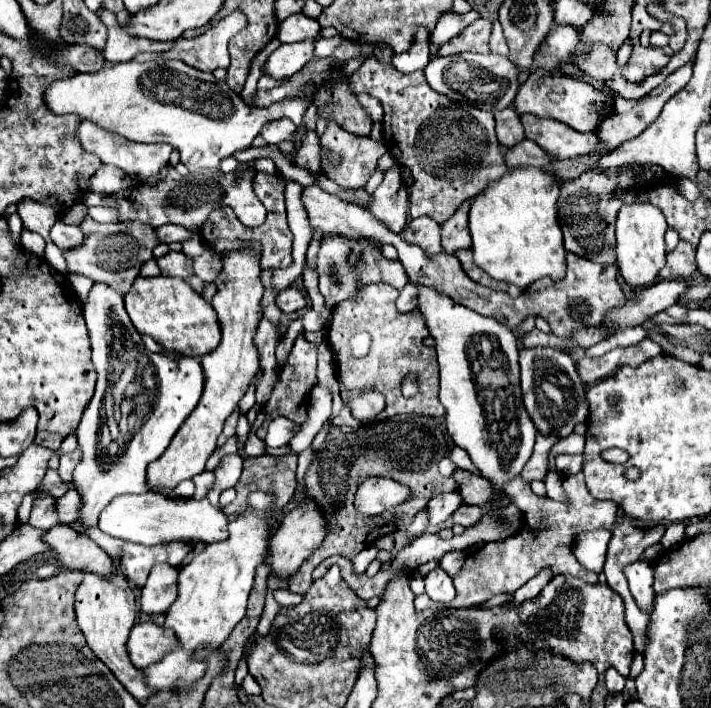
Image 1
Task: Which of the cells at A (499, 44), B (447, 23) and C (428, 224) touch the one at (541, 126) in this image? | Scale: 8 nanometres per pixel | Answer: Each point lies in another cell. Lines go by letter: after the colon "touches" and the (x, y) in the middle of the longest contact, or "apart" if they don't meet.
A: apart
B: apart
C: apart

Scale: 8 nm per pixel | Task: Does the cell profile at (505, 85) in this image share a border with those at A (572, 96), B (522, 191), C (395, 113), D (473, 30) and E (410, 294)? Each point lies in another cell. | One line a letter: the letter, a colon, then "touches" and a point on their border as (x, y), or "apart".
A: touches (515, 96)
B: apart
C: touches (451, 98)
D: touches (463, 52)
E: apart

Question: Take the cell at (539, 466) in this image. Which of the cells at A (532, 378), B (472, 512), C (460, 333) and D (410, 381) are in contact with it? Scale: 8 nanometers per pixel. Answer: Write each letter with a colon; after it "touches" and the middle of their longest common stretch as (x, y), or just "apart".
A: touches (549, 434)
B: apart
C: touches (531, 452)
D: apart

